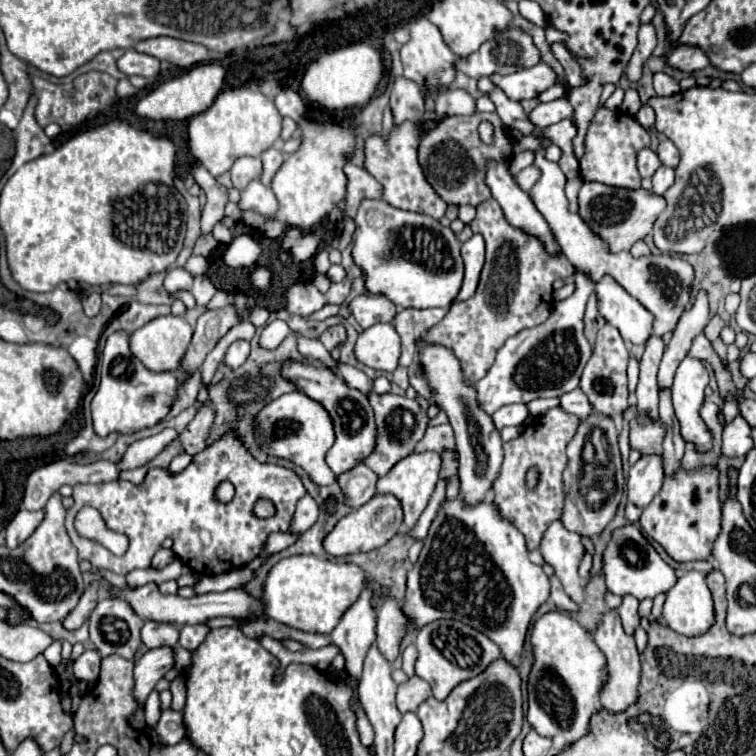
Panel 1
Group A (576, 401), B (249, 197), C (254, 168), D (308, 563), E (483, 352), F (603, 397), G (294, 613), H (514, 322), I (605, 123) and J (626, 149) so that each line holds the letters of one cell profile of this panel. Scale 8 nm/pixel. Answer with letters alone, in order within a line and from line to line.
A
B
C
D G
E H
F
I J

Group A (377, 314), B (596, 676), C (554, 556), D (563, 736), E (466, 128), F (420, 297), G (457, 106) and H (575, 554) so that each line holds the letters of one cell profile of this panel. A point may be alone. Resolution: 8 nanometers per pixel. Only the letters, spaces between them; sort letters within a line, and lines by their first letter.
A
B D
C H
E
F
G

